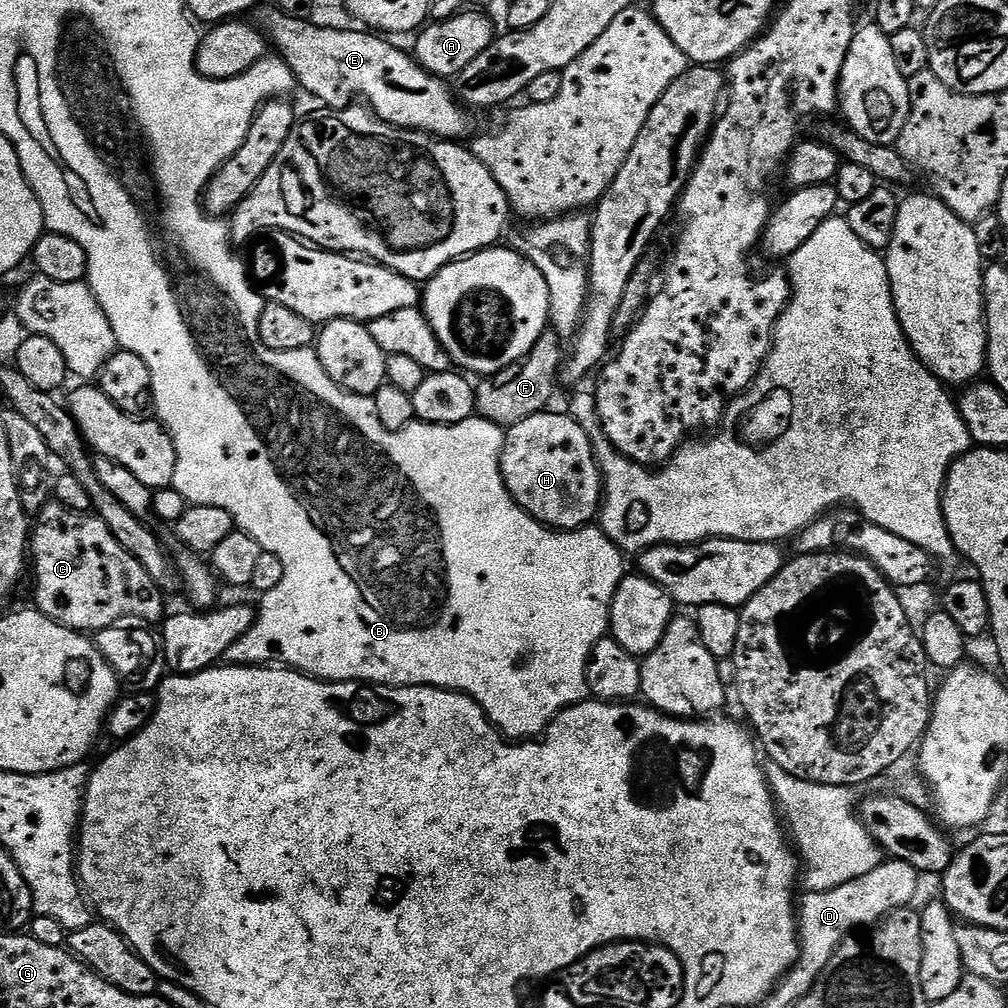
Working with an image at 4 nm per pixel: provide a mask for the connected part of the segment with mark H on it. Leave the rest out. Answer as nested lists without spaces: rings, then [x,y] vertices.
[[[545,410],[513,424],[504,434],[500,473],[519,508],[553,530],[571,530],[591,525],[597,519],[604,495],[604,482],[592,449],[592,439],[571,414]]]

